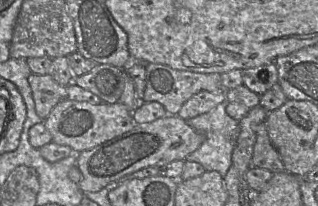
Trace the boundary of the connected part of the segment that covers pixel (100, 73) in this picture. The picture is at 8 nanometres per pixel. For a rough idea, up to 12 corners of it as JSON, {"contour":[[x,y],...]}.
{"contour":[[97,64],[75,83],[104,103],[119,102],[123,68]]}

